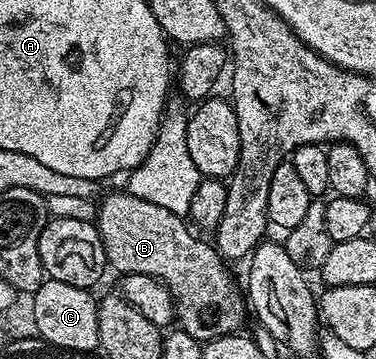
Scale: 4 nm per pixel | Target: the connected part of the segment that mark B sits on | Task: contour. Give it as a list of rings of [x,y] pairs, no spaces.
[[[130,192],[110,193],[97,206],[96,224],[98,234],[104,243],[106,263],[118,275],[135,273],[136,275],[152,275],[157,277],[174,297],[174,311],[177,324],[192,339],[208,342],[229,333],[239,332],[248,317],[248,301],[243,290],[234,282],[229,273],[227,262],[219,255],[217,248],[209,240],[201,241],[199,234],[183,218],[168,211],[167,207],[158,207],[146,199],[137,198]]]

